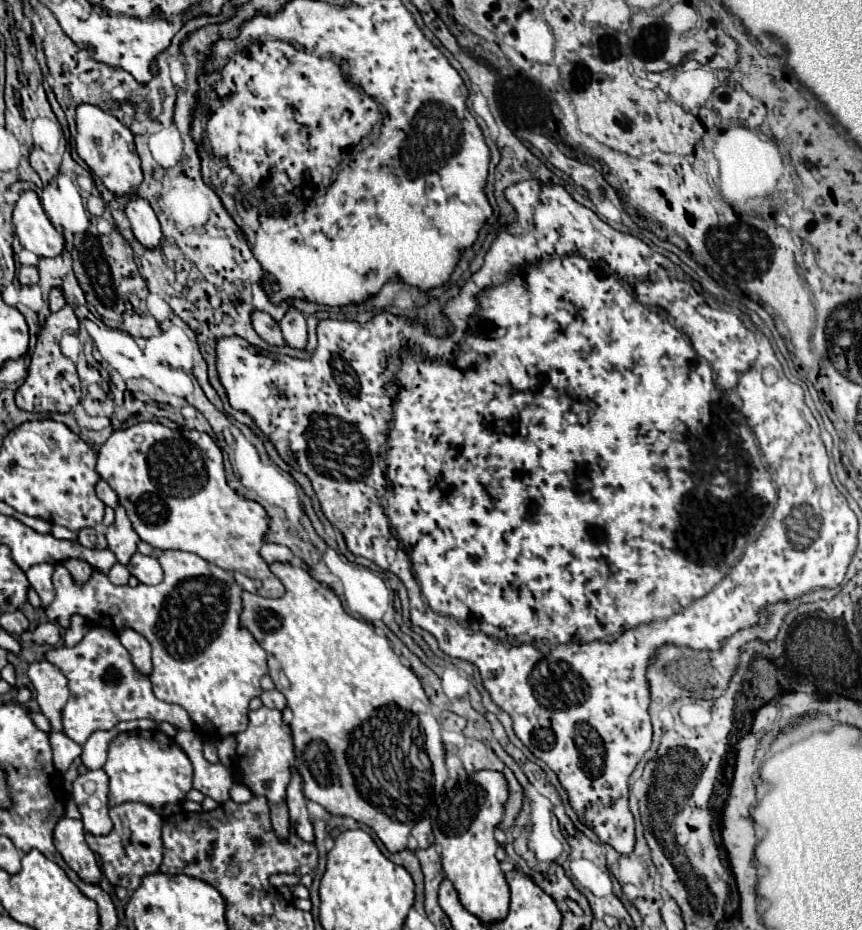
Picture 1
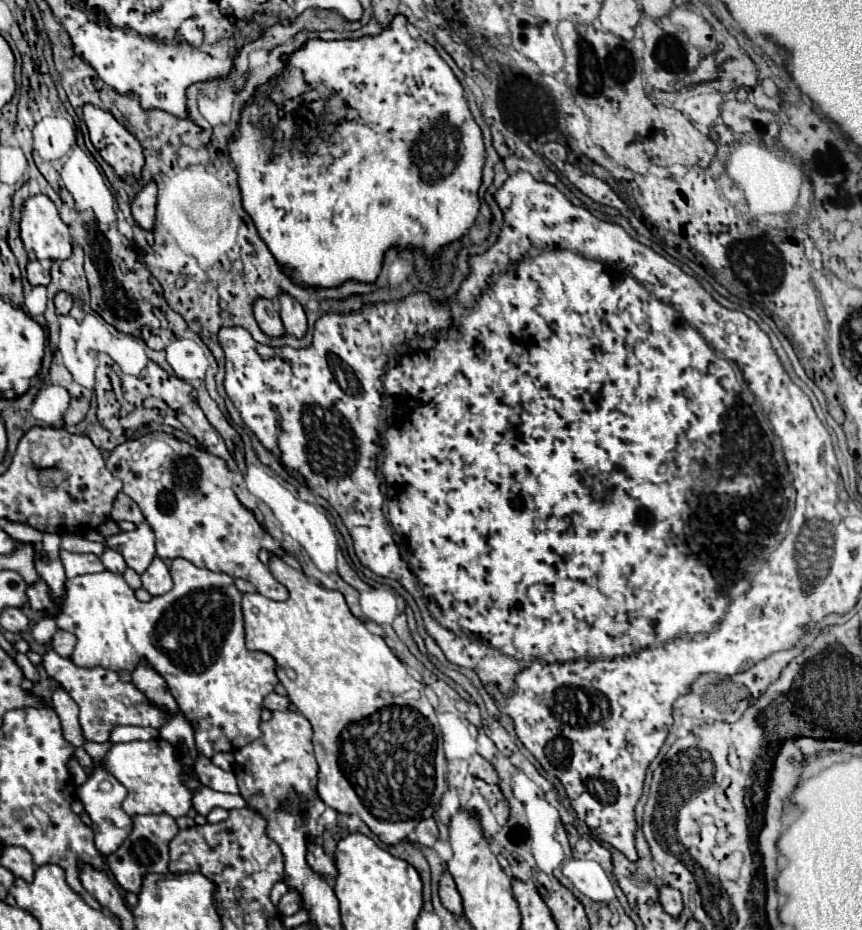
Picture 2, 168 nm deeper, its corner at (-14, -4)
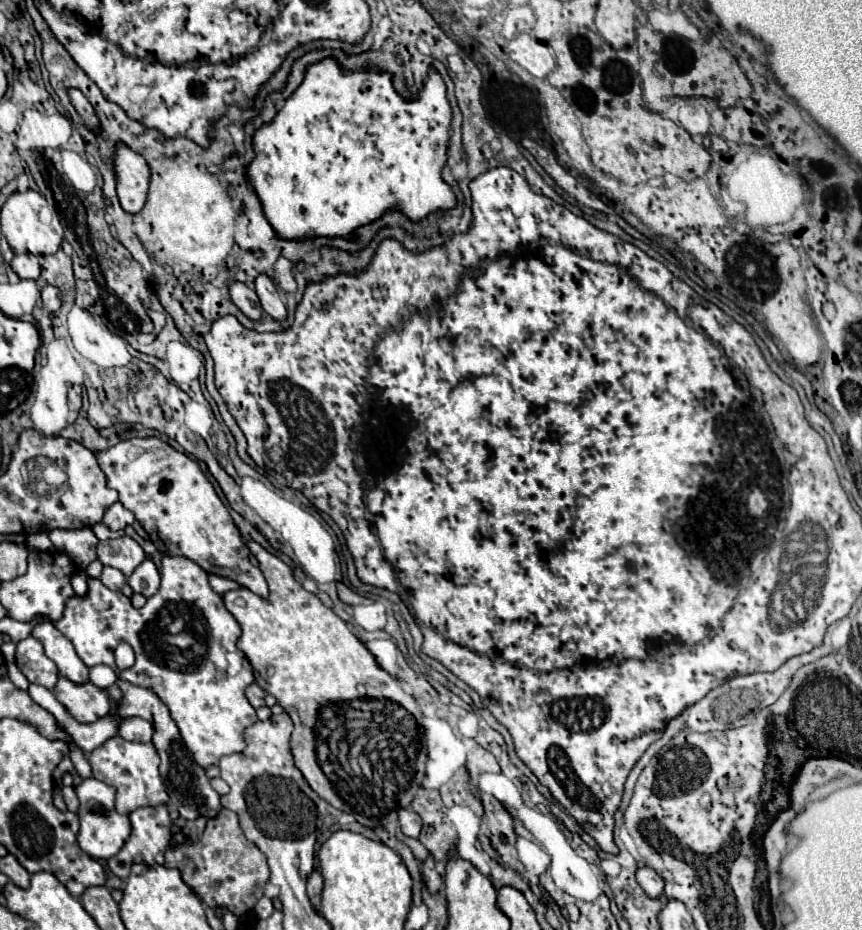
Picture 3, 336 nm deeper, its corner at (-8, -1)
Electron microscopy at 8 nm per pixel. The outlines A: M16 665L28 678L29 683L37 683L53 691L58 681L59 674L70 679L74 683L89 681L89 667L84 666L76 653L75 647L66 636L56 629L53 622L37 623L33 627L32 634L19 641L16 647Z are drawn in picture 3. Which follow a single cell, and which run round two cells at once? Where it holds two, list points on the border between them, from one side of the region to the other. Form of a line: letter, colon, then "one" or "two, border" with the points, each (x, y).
A: two, border (31, 634), (41, 643), (44, 653), (54, 663), (59, 673)

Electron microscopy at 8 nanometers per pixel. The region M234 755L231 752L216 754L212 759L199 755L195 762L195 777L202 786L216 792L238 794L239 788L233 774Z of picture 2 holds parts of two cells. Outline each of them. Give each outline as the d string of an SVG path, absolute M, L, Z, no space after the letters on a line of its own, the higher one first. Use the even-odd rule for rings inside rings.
M222 752L216 754L211 759L212 764L214 766L218 766L221 770L225 770L226 772L233 772L233 764L234 764L234 755L231 752Z
M199 755L195 762L195 777L202 786L207 786L216 792L238 794L239 788L233 772L221 770L212 764L211 759Z

